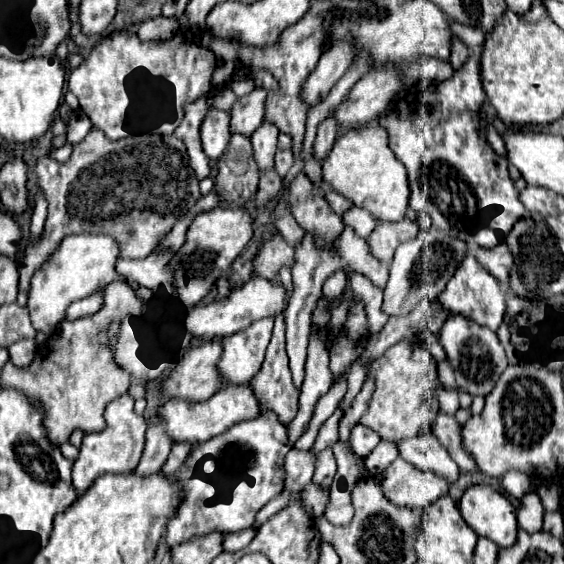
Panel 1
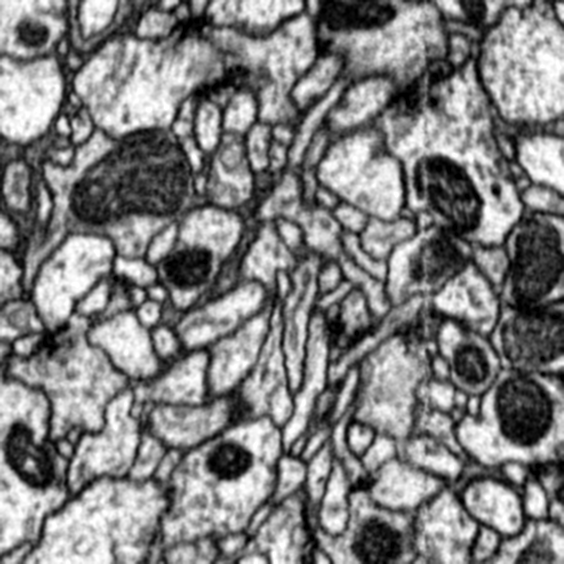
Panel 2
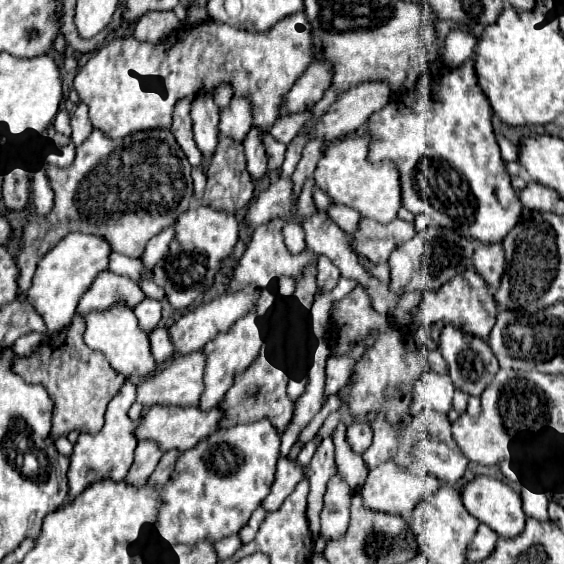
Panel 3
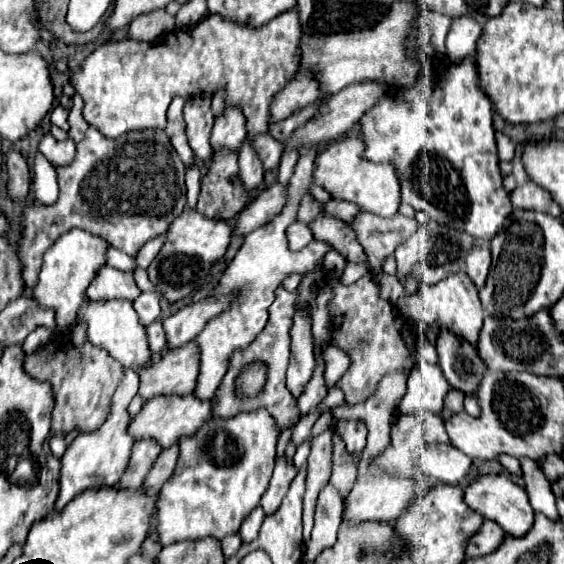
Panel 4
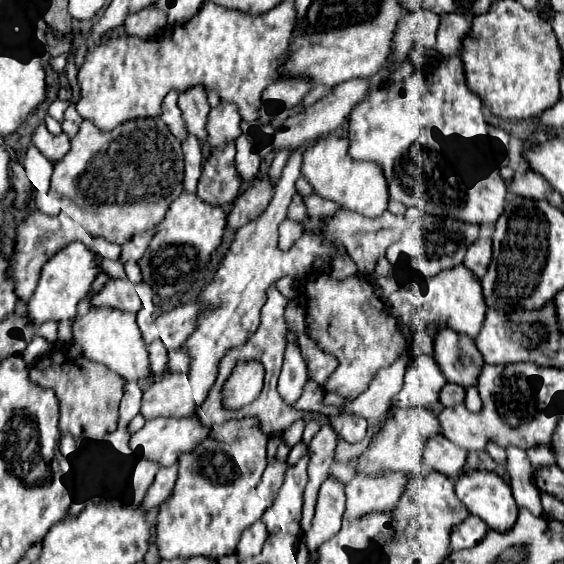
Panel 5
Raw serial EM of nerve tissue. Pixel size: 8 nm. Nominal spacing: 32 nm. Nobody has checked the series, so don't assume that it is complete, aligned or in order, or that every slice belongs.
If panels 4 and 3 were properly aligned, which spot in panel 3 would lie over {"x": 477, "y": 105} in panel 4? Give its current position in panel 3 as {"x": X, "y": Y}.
{"x": 475, "y": 110}

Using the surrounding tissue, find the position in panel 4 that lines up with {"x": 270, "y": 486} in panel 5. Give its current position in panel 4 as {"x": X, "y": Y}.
{"x": 276, "y": 492}

